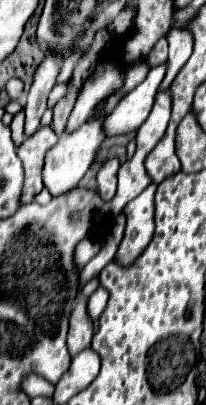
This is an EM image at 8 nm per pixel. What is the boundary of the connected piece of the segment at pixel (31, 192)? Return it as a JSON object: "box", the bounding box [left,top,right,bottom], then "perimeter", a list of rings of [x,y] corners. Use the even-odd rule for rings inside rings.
{"box":[17,128,57,204],"perimeter":[[[39,128],[33,136],[29,136],[19,148],[17,156],[23,162],[25,168],[25,184],[21,190],[21,204],[33,202],[33,198],[43,190],[41,170],[43,170],[43,158],[45,152],[57,144],[57,134],[51,128]]]}

